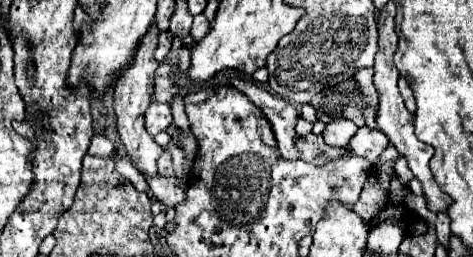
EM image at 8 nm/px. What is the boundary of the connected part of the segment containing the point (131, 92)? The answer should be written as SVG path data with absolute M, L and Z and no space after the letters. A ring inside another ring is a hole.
M154 21L152 27L148 29L148 33L144 35L138 51L136 51L136 59L134 59L132 67L128 71L124 71L124 75L118 79L118 83L114 87L114 103L116 103L116 117L118 117L120 139L122 139L124 147L126 147L126 155L130 157L130 161L134 163L134 167L142 175L146 175L146 177L156 177L158 175L156 161L162 155L162 147L152 139L152 135L144 127L144 113L150 107L154 71L158 67L158 61L154 59L154 49L158 47L158 33L160 31L158 31L156 21Z

